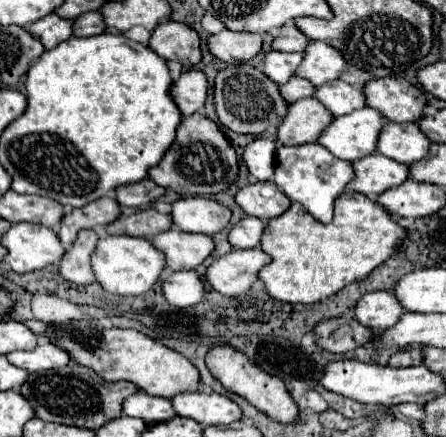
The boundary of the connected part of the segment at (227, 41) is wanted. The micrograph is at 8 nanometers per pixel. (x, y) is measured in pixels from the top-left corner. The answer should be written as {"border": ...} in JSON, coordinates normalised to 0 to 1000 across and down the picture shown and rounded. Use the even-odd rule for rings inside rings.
{"border":[[[502,64],[498,73],[475,78],[466,87],[471,124],[511,146],[552,142],[570,133],[583,119],[583,110],[587,110],[587,87],[561,73],[520,73]]]}

